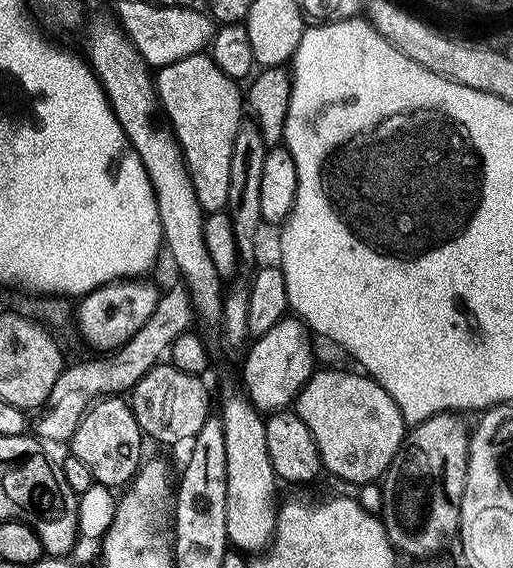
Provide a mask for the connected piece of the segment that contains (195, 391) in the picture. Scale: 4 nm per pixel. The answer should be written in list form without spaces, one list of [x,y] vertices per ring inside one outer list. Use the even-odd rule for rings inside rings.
[[[171,363],[157,364],[139,379],[137,385],[131,390],[131,404],[135,423],[139,423],[142,434],[148,440],[150,437],[151,440],[158,441],[161,445],[177,445],[180,441],[192,442],[194,437],[199,435],[199,431],[211,415],[209,393],[205,390],[205,385],[201,380],[200,376],[179,371]]]

